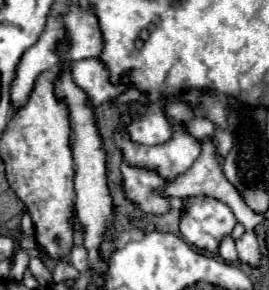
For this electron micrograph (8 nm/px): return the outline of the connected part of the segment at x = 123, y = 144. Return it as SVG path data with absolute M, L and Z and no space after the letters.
M176 124L172 140L160 146L134 144L126 134L116 134L114 140L120 146L126 162L134 166L154 168L170 182L186 172L196 162L196 156L200 156L200 142L180 124Z

